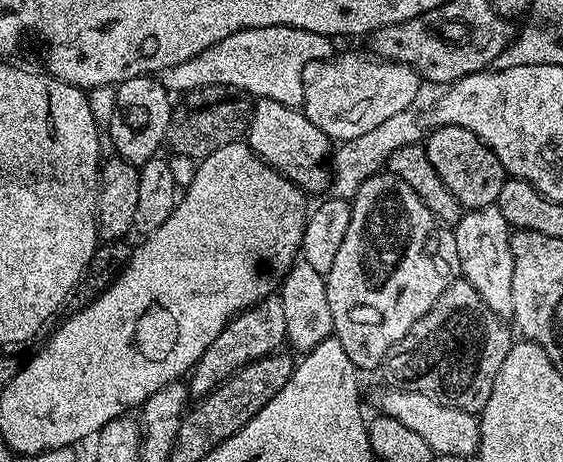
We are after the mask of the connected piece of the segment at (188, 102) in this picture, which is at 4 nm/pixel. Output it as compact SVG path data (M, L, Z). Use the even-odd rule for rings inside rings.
M202 84L202 89L189 93L173 106L171 123L167 127L165 140L173 153L187 155L195 162L204 161L207 155L219 151L219 147L241 141L247 129L247 118L251 112L251 101L240 89L230 85Z

